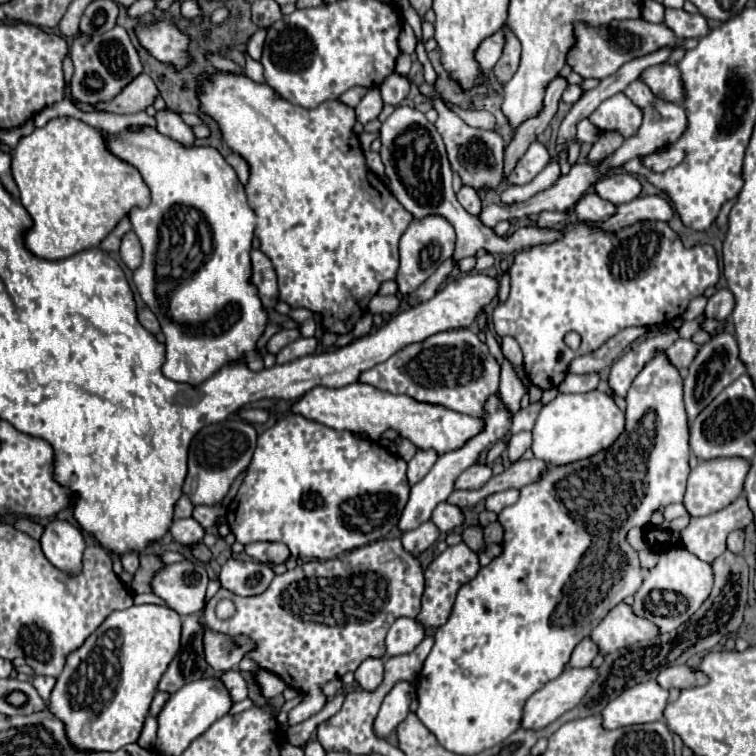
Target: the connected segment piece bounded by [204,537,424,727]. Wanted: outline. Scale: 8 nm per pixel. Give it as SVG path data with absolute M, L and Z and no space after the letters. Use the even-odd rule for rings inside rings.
M394 537L394 539L380 539L366 547L358 547L348 555L330 561L308 561L292 571L286 571L284 575L276 575L268 591L256 597L238 597L226 589L220 589L206 603L204 621L210 629L218 633L252 637L258 647L248 657L252 657L262 669L276 673L288 687L306 693L306 699L288 713L288 725L292 727L310 719L324 707L326 697L322 695L322 685L326 685L332 679L340 679L348 671L356 671L362 659L386 657L384 637L390 625L400 617L416 617L420 611L422 593L424 593L424 571L420 567L420 561L402 547L402 541L398 537ZM220 597L234 601L236 605L234 617L224 621L216 617L214 609Z

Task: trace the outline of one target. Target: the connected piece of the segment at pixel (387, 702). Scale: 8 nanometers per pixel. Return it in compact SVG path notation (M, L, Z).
M398 681L392 691L384 697L380 713L374 721L374 731L378 737L386 737L390 731L402 723L410 711L410 703L416 697L412 685L408 681Z

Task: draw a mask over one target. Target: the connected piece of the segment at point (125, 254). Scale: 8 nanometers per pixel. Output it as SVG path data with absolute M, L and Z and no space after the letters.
M128 231L124 237L122 237L122 245L120 245L120 257L122 261L130 267L130 269L136 269L142 261L142 247L140 247L140 241L136 237L134 231Z

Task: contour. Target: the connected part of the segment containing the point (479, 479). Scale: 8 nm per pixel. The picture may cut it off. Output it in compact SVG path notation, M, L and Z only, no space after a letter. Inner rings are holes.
M476 463L476 465L468 467L464 473L460 473L460 477L454 481L454 487L456 489L478 489L490 477L492 477L492 469L484 463Z

